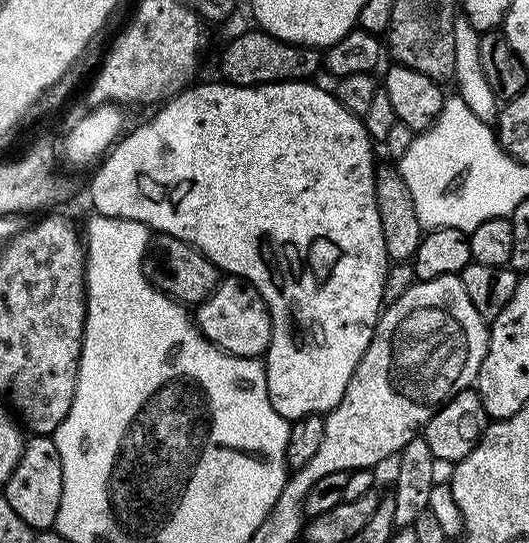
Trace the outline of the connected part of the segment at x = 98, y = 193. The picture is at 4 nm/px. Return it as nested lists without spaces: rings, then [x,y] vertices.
[[[312,81],[263,83],[257,87],[239,87],[233,83],[200,83],[189,85],[179,95],[172,96],[159,108],[153,119],[127,132],[116,146],[103,156],[92,175],[92,208],[98,215],[129,219],[159,234],[180,238],[201,251],[221,272],[245,279],[266,301],[272,322],[272,340],[266,352],[270,405],[284,419],[301,419],[307,415],[324,415],[342,401],[358,361],[366,353],[376,332],[384,303],[384,277],[390,260],[382,241],[382,221],[378,217],[376,200],[376,169],[378,160],[372,156],[374,140],[364,128],[361,116],[347,111],[331,90],[323,91]]]

